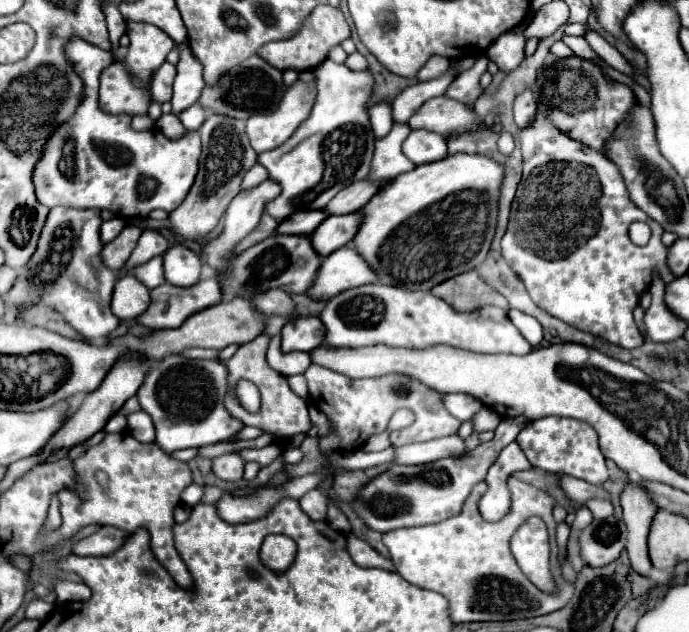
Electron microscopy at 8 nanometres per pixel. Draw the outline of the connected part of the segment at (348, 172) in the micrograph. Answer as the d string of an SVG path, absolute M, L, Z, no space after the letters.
M326 60L316 70L318 98L310 118L294 132L294 136L276 150L258 154L270 178L276 180L282 192L264 206L264 212L278 222L286 220L294 212L320 210L348 184L364 180L370 172L374 134L368 120L368 102L372 96L374 76L368 70L354 72L344 64Z

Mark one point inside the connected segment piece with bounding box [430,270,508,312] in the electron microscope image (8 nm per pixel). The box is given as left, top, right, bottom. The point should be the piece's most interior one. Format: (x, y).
(466, 292)

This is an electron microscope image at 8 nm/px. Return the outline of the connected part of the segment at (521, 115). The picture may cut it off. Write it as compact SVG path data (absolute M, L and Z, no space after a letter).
M526 88L524 92L520 92L520 96L516 96L516 104L514 104L514 120L518 128L526 128L534 120L534 114L536 114L534 92Z

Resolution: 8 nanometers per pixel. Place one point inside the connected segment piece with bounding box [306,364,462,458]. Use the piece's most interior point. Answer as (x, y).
(356, 409)

